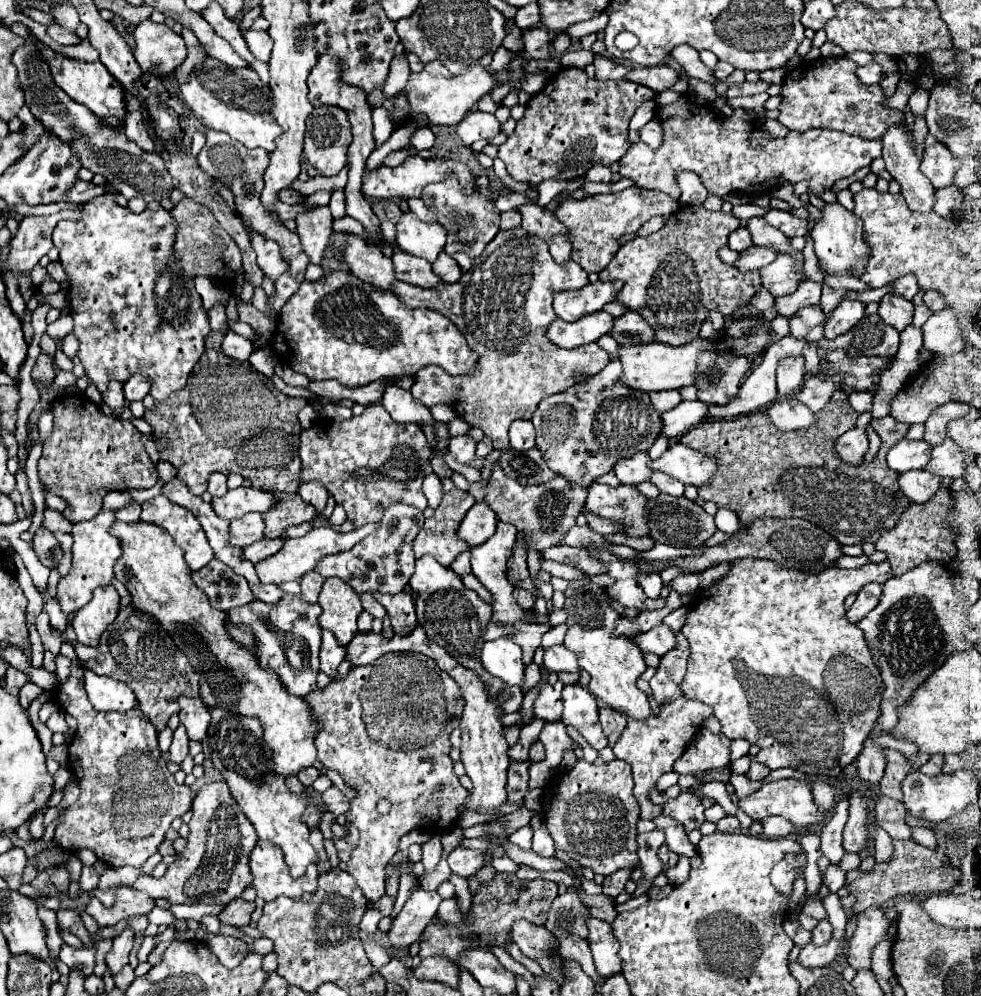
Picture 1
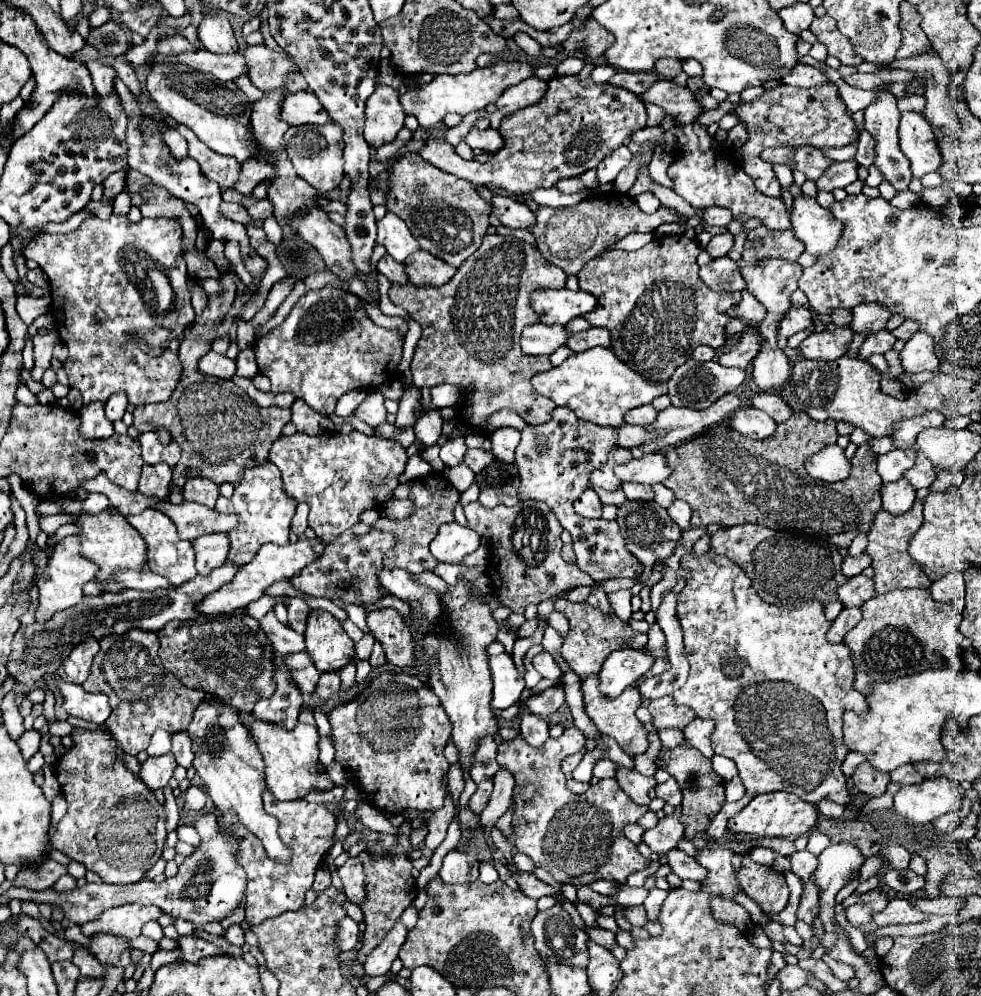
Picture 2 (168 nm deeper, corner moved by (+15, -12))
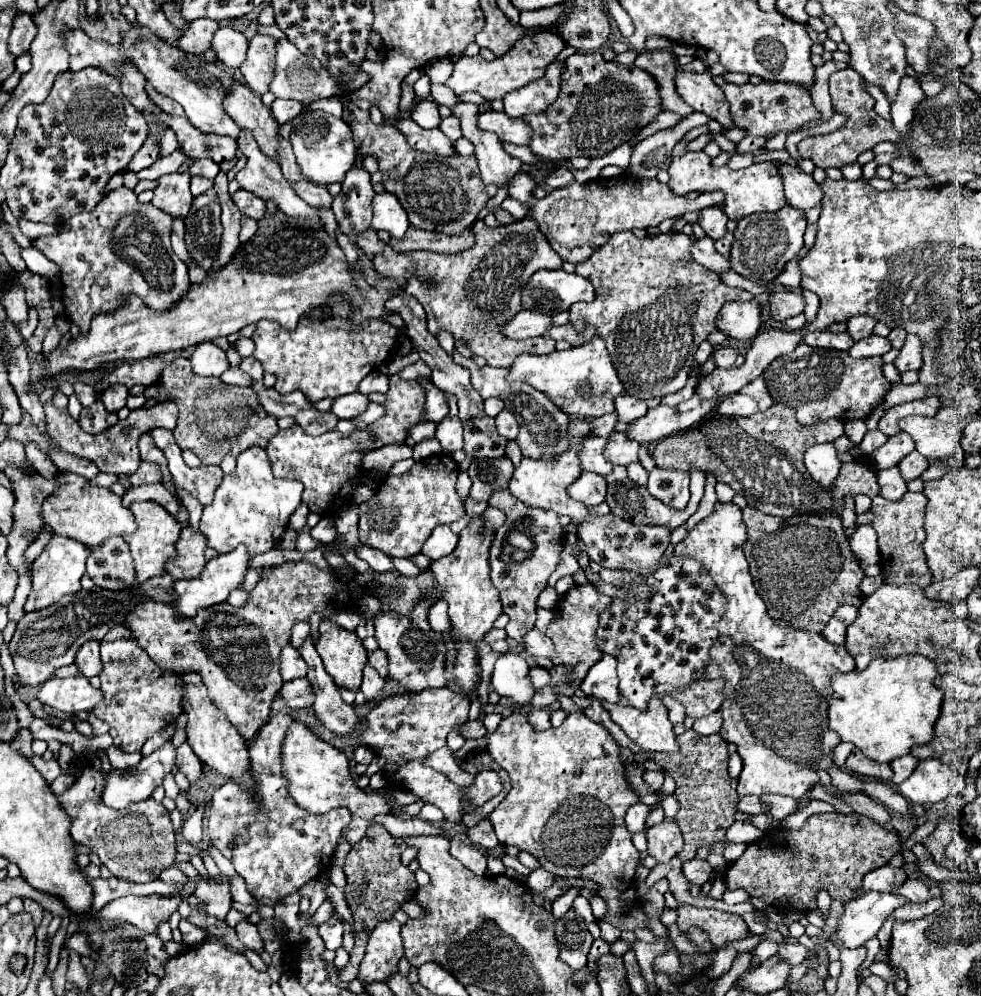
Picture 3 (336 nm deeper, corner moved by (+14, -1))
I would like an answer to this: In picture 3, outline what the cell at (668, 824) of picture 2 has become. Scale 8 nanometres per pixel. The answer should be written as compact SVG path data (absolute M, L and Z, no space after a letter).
M673 819L651 827L647 831L647 841L649 841L647 853L657 863L665 863L665 861L673 859L683 849L683 837L681 837L677 823L673 823Z

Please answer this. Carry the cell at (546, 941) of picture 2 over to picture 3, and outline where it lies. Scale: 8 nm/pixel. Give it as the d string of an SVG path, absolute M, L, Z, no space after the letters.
M569 909L567 915L555 923L555 935L557 935L557 945L561 949L559 959L565 961L571 969L585 967L593 937L583 917L579 917L573 909Z

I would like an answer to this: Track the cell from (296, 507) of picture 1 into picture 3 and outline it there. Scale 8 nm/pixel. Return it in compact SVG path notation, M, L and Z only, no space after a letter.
M249 447L237 457L237 469L223 477L221 485L215 491L213 503L203 507L201 535L205 535L207 545L221 555L233 551L241 543L253 557L265 553L279 543L289 515L301 503L301 493L301 481L277 479L271 473L265 449Z

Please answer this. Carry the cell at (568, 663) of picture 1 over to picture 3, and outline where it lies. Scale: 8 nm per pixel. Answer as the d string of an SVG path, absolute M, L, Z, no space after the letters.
M533 629L533 631L529 631L529 635L525 635L523 647L525 647L525 651L531 653L531 655L543 655L543 657L549 657L551 651L553 651L553 641L551 641L545 633Z

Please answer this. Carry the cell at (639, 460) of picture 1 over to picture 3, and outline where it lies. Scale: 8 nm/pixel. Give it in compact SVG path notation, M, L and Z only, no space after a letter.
M593 435L589 439L583 439L581 451L579 451L579 459L581 459L581 469L583 471L591 471L591 473L597 473L597 475L611 473L613 465L603 457L605 443L607 443L607 439L593 437Z

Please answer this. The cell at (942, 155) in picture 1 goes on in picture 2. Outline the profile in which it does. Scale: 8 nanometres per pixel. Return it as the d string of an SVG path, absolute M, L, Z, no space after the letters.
M904 112L900 126L900 150L912 164L914 178L922 178L928 172L936 172L942 166L938 142L934 140L932 128L922 114Z

